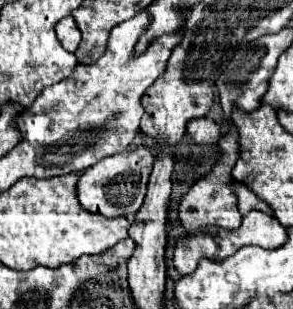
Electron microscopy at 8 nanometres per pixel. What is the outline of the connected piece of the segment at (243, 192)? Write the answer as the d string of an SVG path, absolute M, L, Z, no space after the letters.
M235 183L235 193L237 193L237 197L239 197L239 211L241 211L241 215L247 215L251 209L259 209L259 211L271 213L269 205L263 203L261 199L257 199L245 185Z

